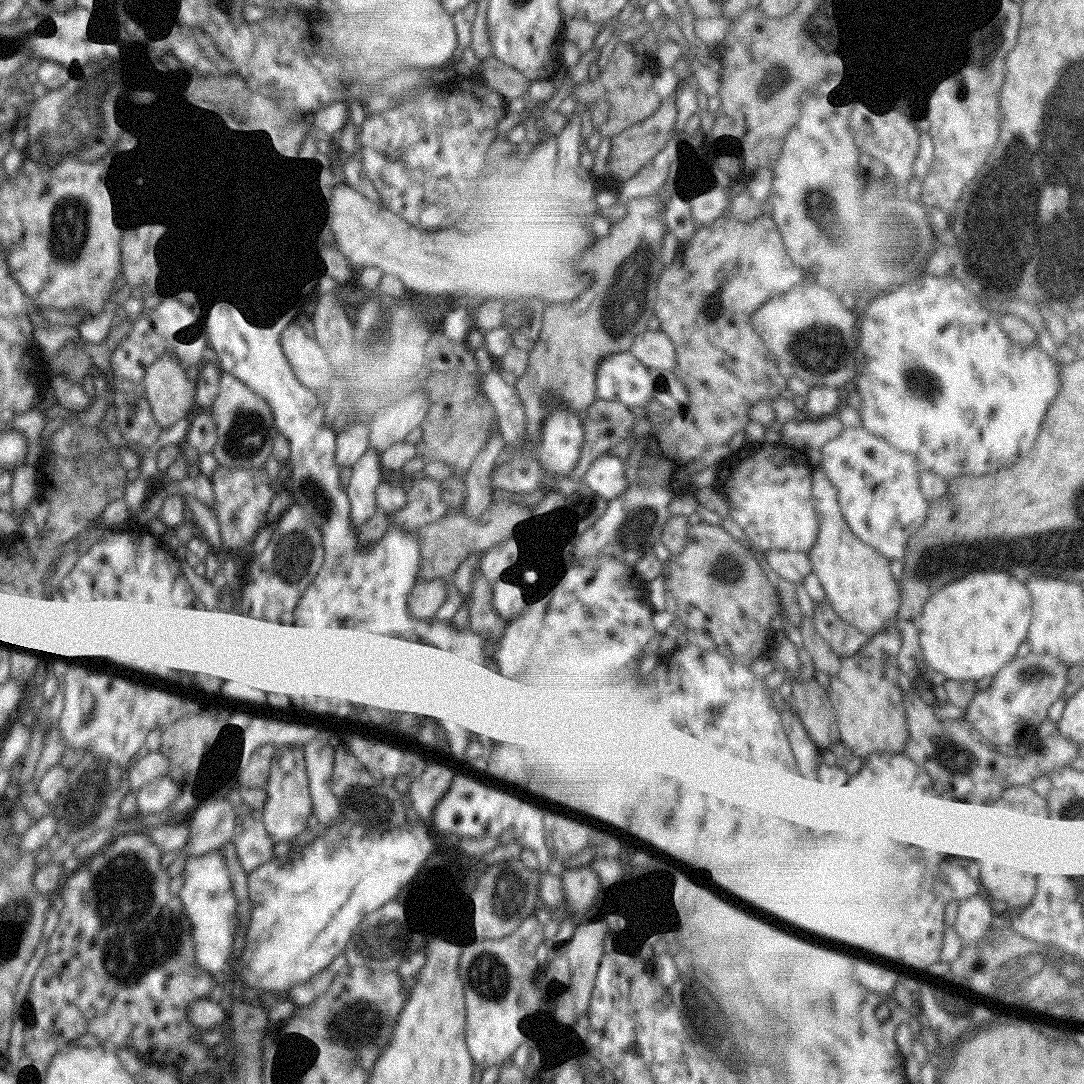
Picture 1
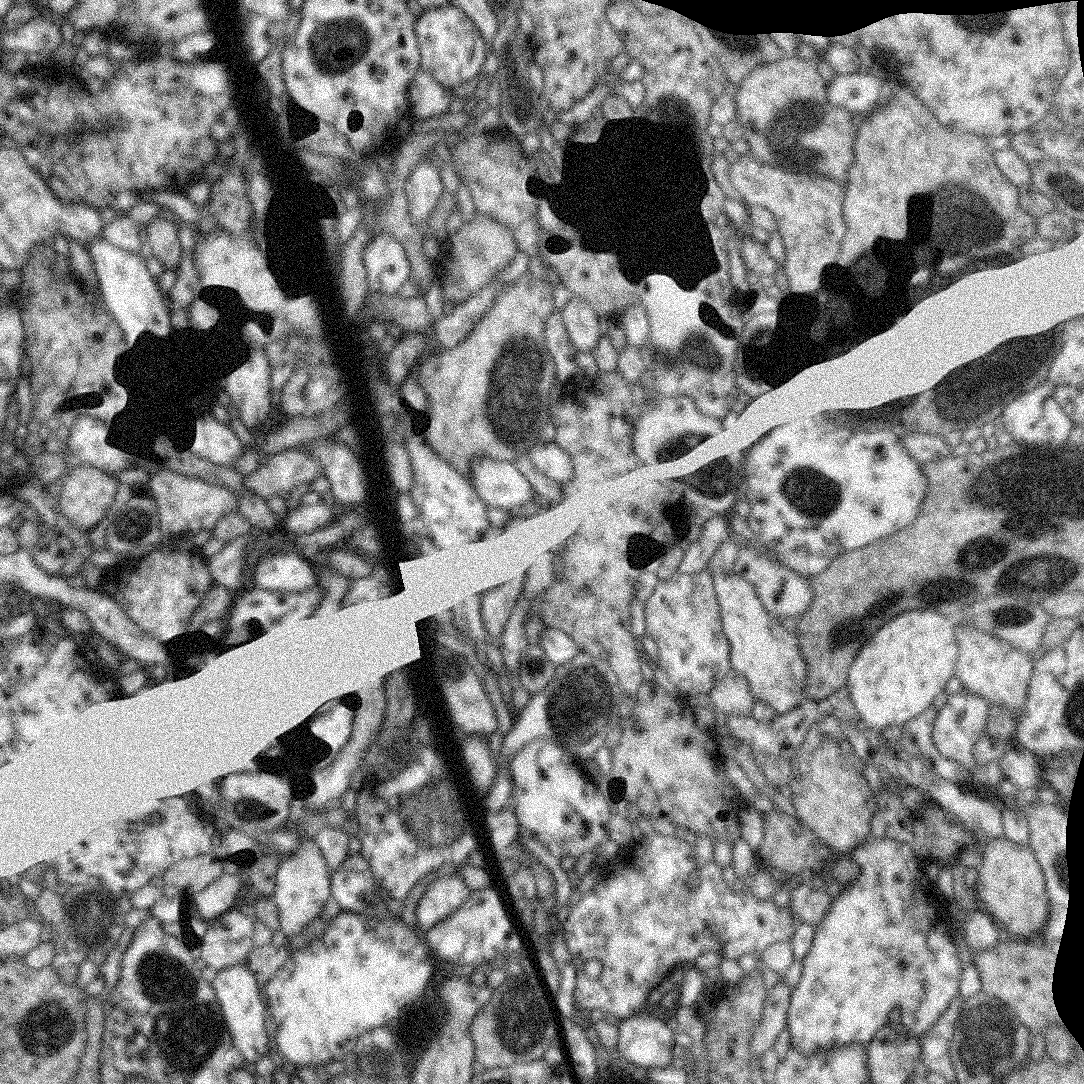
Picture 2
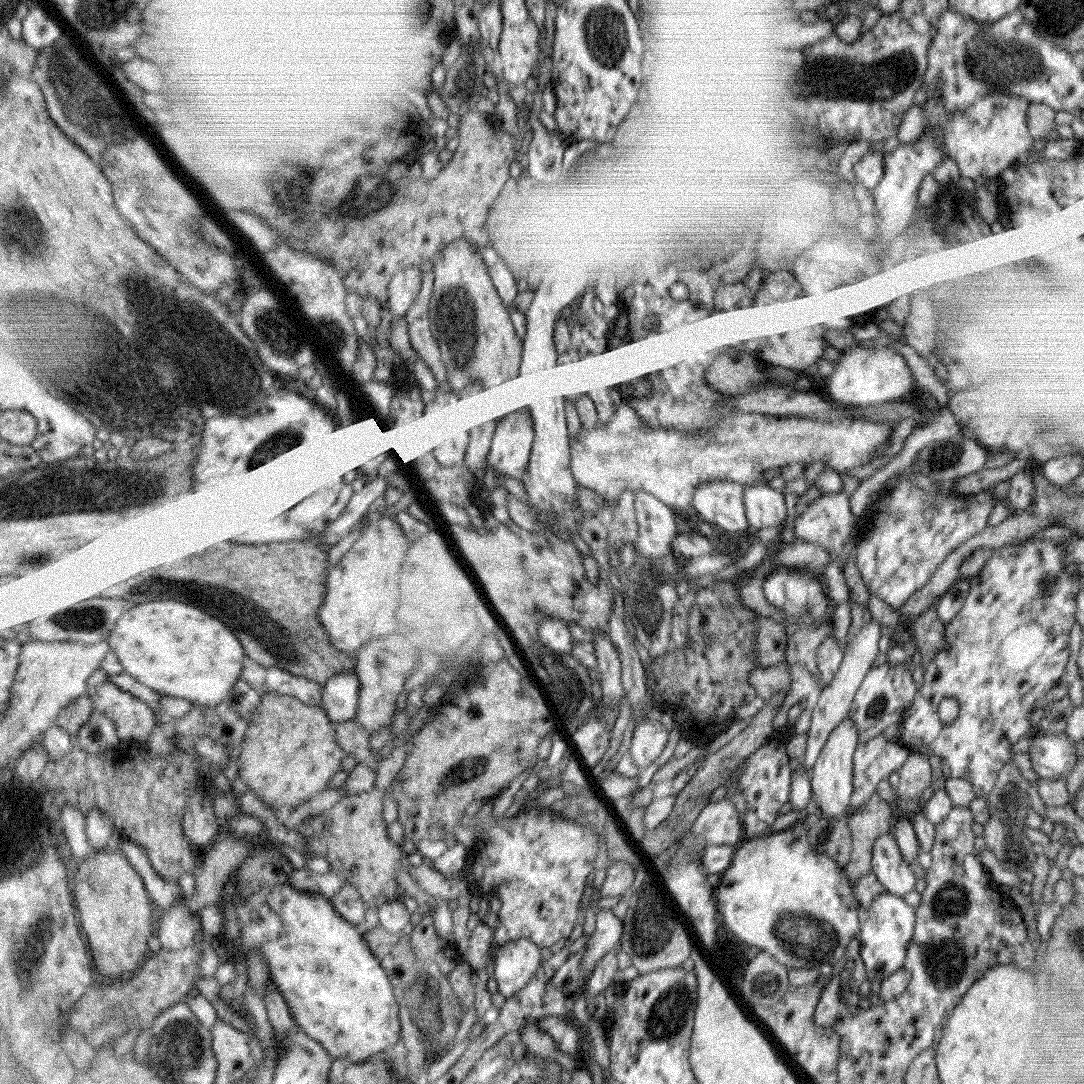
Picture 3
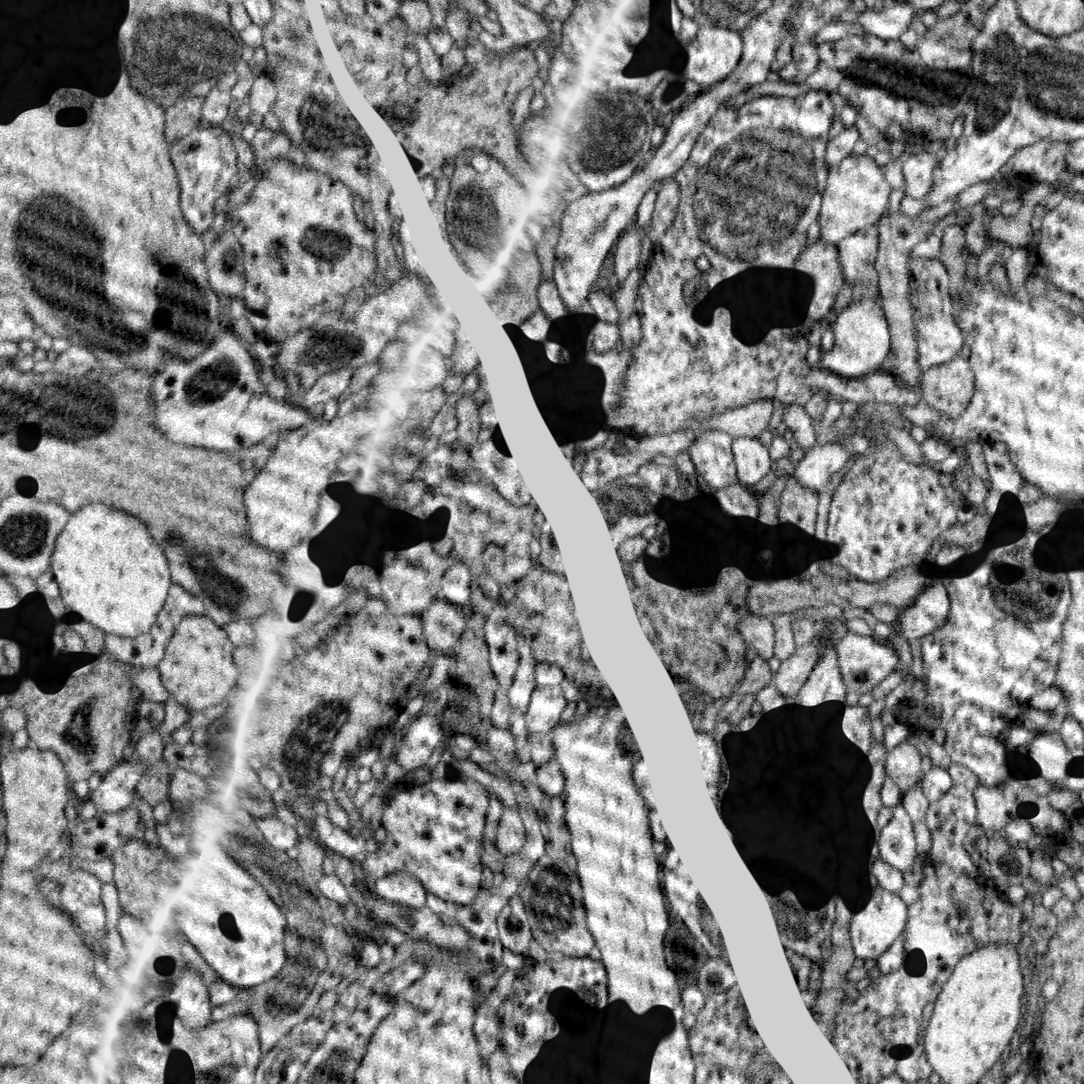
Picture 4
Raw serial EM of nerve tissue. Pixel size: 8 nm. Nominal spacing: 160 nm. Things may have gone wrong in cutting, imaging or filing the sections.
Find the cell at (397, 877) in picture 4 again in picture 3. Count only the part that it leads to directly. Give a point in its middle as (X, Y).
(515, 965)

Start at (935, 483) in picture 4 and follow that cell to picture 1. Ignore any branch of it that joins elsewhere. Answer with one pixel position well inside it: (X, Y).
(243, 501)

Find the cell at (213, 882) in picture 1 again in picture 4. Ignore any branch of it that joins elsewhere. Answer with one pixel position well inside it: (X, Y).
(878, 919)

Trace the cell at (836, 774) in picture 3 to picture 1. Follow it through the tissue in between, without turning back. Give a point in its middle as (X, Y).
(289, 802)

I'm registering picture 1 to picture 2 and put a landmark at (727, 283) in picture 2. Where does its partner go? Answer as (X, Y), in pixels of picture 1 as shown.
(863, 160)

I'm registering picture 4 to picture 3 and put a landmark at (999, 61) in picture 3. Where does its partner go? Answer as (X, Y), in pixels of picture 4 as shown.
(1058, 94)

